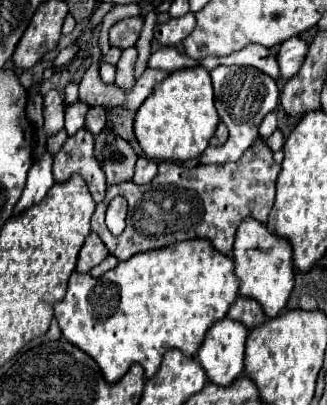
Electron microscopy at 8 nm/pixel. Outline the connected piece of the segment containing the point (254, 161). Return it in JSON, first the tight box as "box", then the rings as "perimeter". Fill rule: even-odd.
{"box":[91,136,279,260],"perimeter":[[[257,136],[253,146],[245,150],[237,162],[225,166],[199,164],[189,170],[173,162],[163,162],[159,164],[159,174],[145,186],[131,180],[109,186],[105,200],[97,206],[91,218],[91,230],[119,260],[189,238],[209,238],[221,254],[229,256],[233,252],[235,232],[243,218],[253,216],[259,222],[267,222],[273,208],[277,174],[279,164],[273,162],[273,152],[269,152],[263,136]],[[115,196],[125,196],[129,202],[127,228],[121,236],[113,236],[105,226],[105,210]]]}

